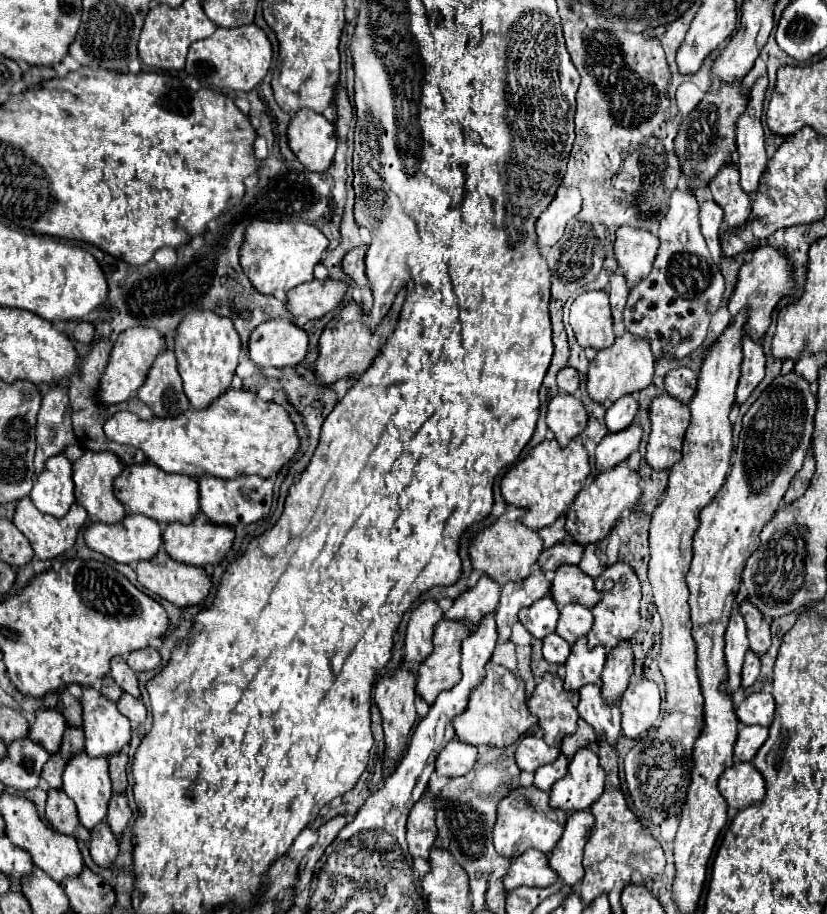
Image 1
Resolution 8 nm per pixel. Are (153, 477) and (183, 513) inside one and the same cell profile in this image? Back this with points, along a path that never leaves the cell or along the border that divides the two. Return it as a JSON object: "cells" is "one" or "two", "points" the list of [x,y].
{"cells":"one","points":[[155,489],[181,502]]}

